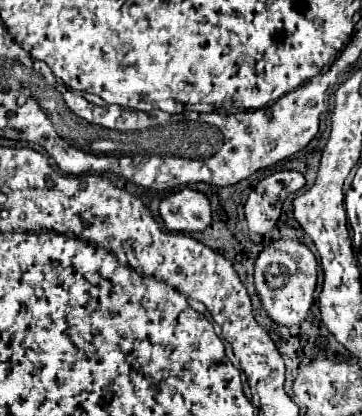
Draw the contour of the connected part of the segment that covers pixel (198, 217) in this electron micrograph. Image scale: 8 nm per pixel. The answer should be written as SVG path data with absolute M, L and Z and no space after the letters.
M183 188L163 198L159 212L165 228L171 232L201 232L211 224L209 198L191 188Z

